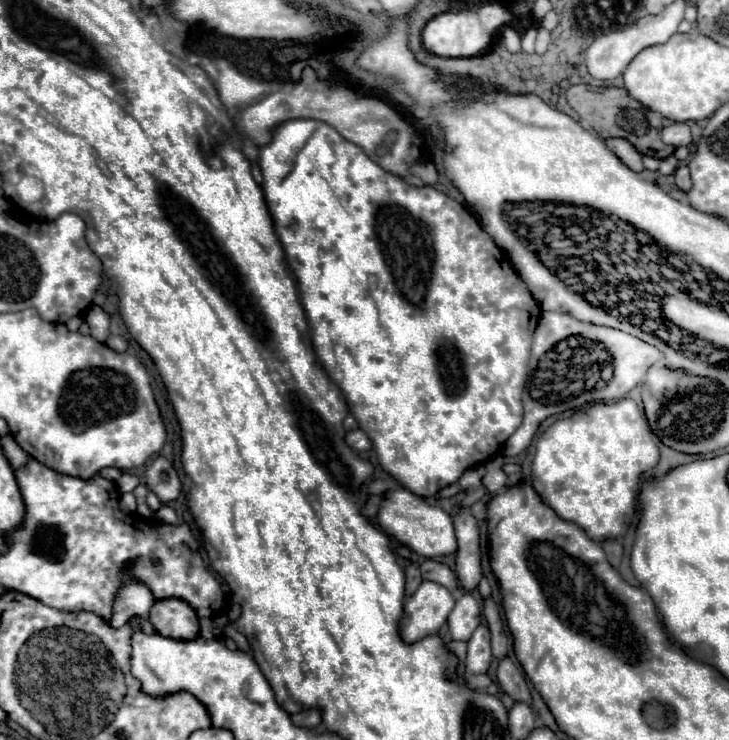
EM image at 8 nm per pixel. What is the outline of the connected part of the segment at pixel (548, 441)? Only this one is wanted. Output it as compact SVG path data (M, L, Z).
M621 398L617 402L587 404L571 411L563 420L553 422L537 440L533 478L543 486L543 502L547 502L559 518L575 522L593 540L605 540L609 536L625 534L627 524L635 520L637 490L641 478L649 468L657 464L657 460L659 448L655 444L655 434L645 418L645 412L639 410L635 400Z

